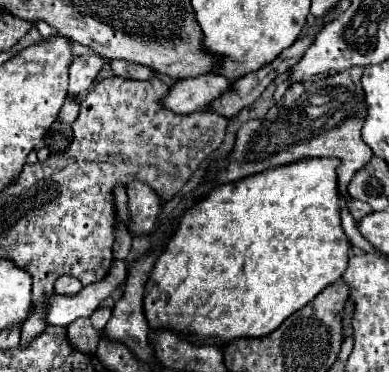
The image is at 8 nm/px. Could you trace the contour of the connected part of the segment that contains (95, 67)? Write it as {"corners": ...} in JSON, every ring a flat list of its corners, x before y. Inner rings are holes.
{"corners":[[96,54,90,56,76,56,70,64,70,84,68,84,68,96,78,96,80,92,88,90,96,74,100,72,104,60]]}

